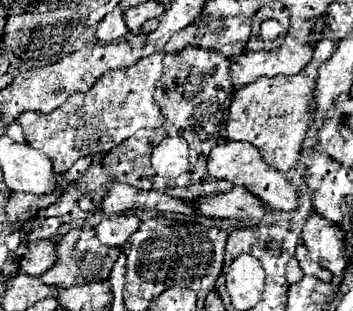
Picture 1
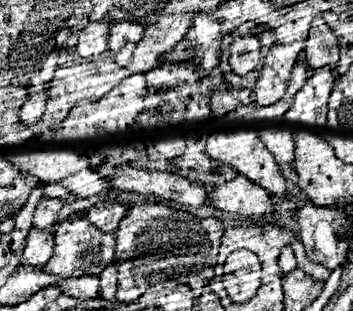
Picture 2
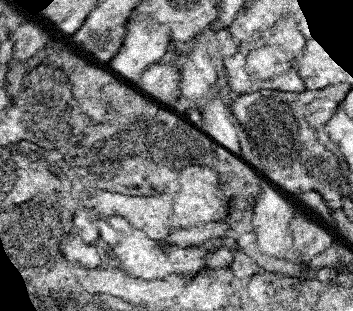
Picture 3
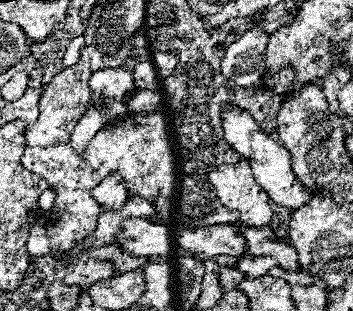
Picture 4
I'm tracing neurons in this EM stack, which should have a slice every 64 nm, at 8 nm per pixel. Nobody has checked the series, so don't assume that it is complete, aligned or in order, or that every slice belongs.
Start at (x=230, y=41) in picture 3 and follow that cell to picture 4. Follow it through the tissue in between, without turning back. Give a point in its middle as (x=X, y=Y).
(x=253, y=268)

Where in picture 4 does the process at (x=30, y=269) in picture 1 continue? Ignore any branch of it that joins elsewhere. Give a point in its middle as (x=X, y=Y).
(x=62, y=299)

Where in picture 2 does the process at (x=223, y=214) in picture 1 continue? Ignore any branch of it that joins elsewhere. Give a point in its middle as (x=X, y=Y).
(x=248, y=199)

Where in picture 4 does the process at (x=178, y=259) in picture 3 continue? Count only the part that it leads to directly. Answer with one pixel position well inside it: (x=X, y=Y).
(x=114, y=86)

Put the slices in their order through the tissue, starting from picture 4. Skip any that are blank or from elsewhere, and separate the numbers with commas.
4, 3, 2, 1

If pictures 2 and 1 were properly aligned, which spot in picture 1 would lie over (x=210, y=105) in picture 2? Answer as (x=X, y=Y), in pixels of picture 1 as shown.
(x=234, y=71)

